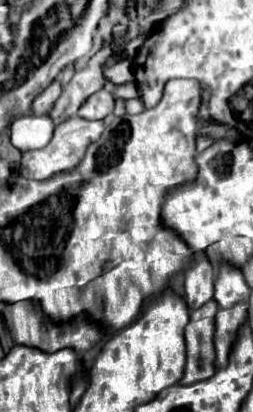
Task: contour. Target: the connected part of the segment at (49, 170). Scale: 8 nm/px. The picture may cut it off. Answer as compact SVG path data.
M70 117L66 119L64 123L60 123L56 129L54 129L54 137L52 141L42 147L42 149L34 149L34 151L26 151L22 155L22 175L24 177L30 177L30 179L36 179L36 181L44 181L44 179L50 179L62 171L70 171L74 169L82 155L86 153L86 147L90 143L94 143L104 131L104 123L102 121L88 121L88 119L82 119L82 117Z

